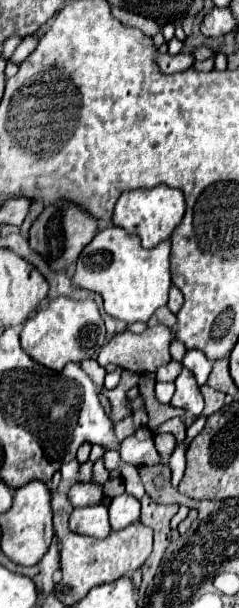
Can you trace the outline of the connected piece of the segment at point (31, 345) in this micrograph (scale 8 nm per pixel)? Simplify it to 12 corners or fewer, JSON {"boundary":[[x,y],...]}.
{"boundary":[[56,297],[24,323],[34,361],[62,371],[102,349],[92,299]]}

